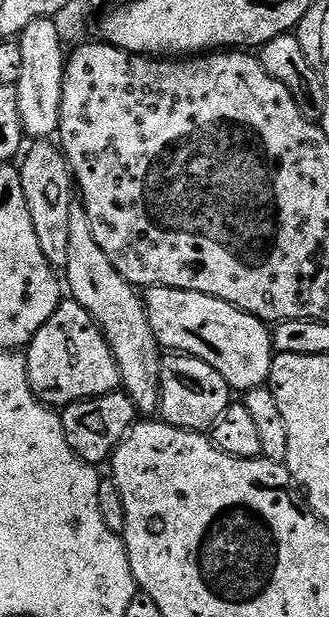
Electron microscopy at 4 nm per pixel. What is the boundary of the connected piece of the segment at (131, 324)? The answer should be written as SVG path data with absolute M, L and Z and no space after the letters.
M79 200L71 205L69 260L65 273L65 286L70 297L77 304L81 304L81 308L85 308L89 316L93 316L111 346L113 356L117 360L122 389L131 397L140 415L154 415L159 408L159 377L163 358L157 336L149 324L147 303L144 295L136 287L130 286L125 276L117 272L117 268L113 268L109 256L101 252L101 244L97 244L91 221L88 220L83 203Z

